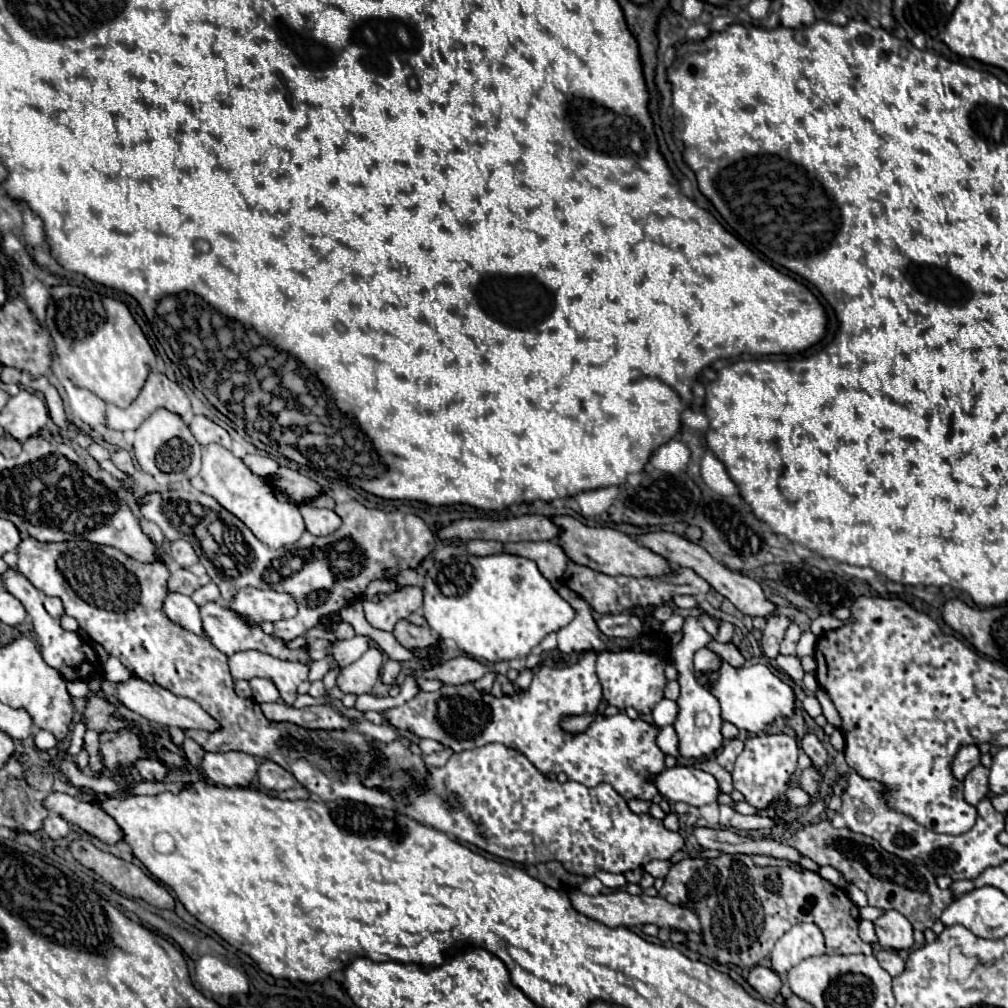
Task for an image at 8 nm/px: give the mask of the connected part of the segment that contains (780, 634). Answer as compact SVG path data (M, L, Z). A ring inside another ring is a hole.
M774 613L774 615L768 617L766 627L762 631L762 641L760 641L762 651L764 651L766 657L774 659L778 655L778 649L780 649L780 643L784 639L784 633L786 633L788 625L790 625L790 619L786 615Z

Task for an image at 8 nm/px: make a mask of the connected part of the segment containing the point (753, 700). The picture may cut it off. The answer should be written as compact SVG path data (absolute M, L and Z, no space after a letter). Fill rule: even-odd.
M722 661L716 673L718 681L714 685L708 685L710 673L700 673L698 679L720 701L722 719L736 725L738 729L756 735L764 731L776 717L788 717L794 709L794 691L784 681L780 681L766 665L744 665L736 669Z

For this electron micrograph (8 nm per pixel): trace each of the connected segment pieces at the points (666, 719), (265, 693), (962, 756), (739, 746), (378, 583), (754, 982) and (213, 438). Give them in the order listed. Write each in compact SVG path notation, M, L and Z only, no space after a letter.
M662 699L660 703L656 703L656 707L652 709L652 721L660 727L664 725L672 725L674 719L676 719L676 713L678 713L678 705L676 701L670 701L670 699Z
M250 679L250 687L258 703L274 703L280 699L280 693L270 679Z
M964 745L960 747L960 751L956 753L954 761L952 761L952 775L962 781L966 777L966 773L970 769L974 769L980 763L980 751L976 745Z
M730 739L730 741L722 747L722 751L718 753L718 763L727 771L732 772L736 755L738 755L742 749L744 749L744 743L742 743L740 739Z
M374 580L374 583L370 583L370 587L368 587L366 595L368 595L368 599L372 599L374 595L390 594L395 591L396 585L397 583L394 580Z
M754 967L750 973L748 973L748 985L752 989L756 989L762 997L776 997L778 991L780 991L780 977L772 971L772 969L766 969L766 967Z
M196 415L190 423L190 431L194 433L194 437L198 439L200 445L208 445L208 443L220 443L226 449L230 449L232 439L228 435L226 429L222 429L220 425L216 425L212 419L208 419L206 415Z

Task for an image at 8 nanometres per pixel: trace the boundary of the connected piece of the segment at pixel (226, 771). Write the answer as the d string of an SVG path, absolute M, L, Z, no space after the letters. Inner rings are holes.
M242 751L206 753L202 761L202 773L208 781L226 787L246 787L256 777L258 763L252 755Z

